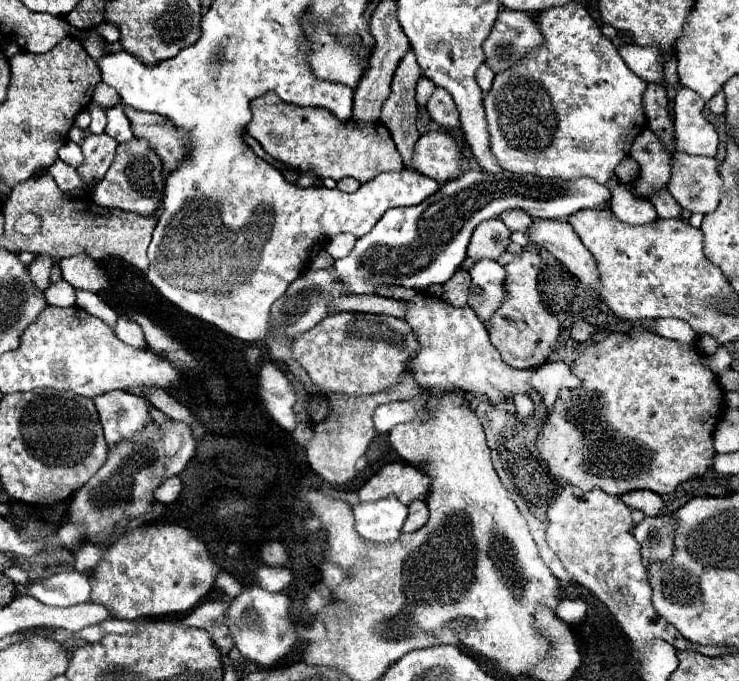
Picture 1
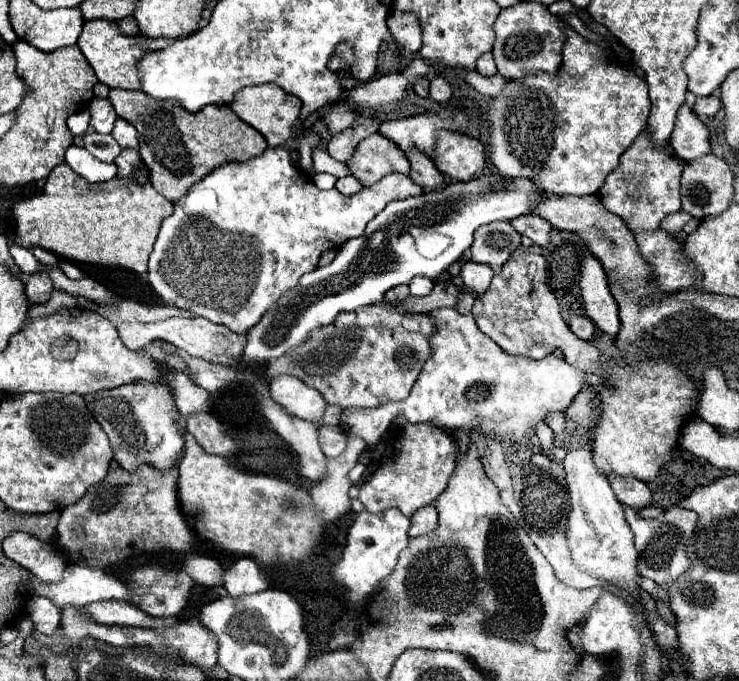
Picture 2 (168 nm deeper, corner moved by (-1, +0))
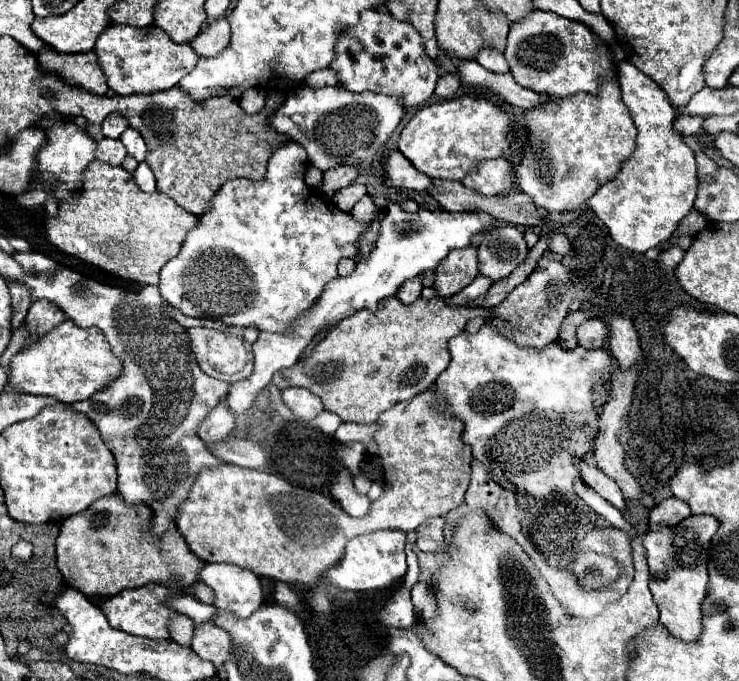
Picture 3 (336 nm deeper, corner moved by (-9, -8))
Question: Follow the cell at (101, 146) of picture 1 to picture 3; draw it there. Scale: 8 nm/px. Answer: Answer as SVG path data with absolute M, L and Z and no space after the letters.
M100 139L96 147L96 159L110 163L110 165L120 165L126 157L126 147L122 145L120 139Z

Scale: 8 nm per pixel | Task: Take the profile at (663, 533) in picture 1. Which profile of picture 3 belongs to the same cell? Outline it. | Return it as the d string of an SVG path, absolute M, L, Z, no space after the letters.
M690 515L682 523L662 529L662 531L650 531L644 535L644 549L646 559L650 567L650 591L654 595L654 603L660 609L660 623L668 629L668 633L680 641L694 643L698 635L702 633L702 599L706 597L706 585L708 585L708 551L712 535L718 531L718 521L712 515Z

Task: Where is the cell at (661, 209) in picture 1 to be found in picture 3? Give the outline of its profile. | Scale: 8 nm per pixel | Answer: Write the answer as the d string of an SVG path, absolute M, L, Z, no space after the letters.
M628 61L620 63L618 77L622 101L630 109L638 129L636 149L630 159L622 163L618 175L602 183L588 199L588 207L592 207L610 229L610 237L616 245L634 253L646 253L652 247L666 245L678 223L692 211L698 187L696 161L694 151L672 129L676 111L660 85Z

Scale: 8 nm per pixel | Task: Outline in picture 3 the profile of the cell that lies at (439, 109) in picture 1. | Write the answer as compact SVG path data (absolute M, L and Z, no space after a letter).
M448 73L448 75L440 77L434 93L436 93L440 99L450 99L450 97L454 97L454 93L458 91L458 87L460 87L460 79L458 79L454 73Z

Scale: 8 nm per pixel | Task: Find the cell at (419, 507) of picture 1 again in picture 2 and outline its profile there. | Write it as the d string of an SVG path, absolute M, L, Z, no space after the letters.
M430 505L430 507L420 507L412 517L410 517L412 525L410 525L410 531L408 535L410 537L418 537L418 535L426 535L430 533L434 527L436 527L436 509Z

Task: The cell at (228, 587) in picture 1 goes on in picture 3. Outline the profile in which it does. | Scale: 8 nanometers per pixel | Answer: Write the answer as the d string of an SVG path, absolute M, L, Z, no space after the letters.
M116 493L102 497L86 511L64 519L56 539L56 565L68 587L86 597L112 597L122 589L142 587L146 583L168 583L174 577L182 579L182 587L196 583L198 569L204 563L194 557L176 527L170 527L162 539L156 539L148 531L150 519L152 513L146 505L126 505Z

